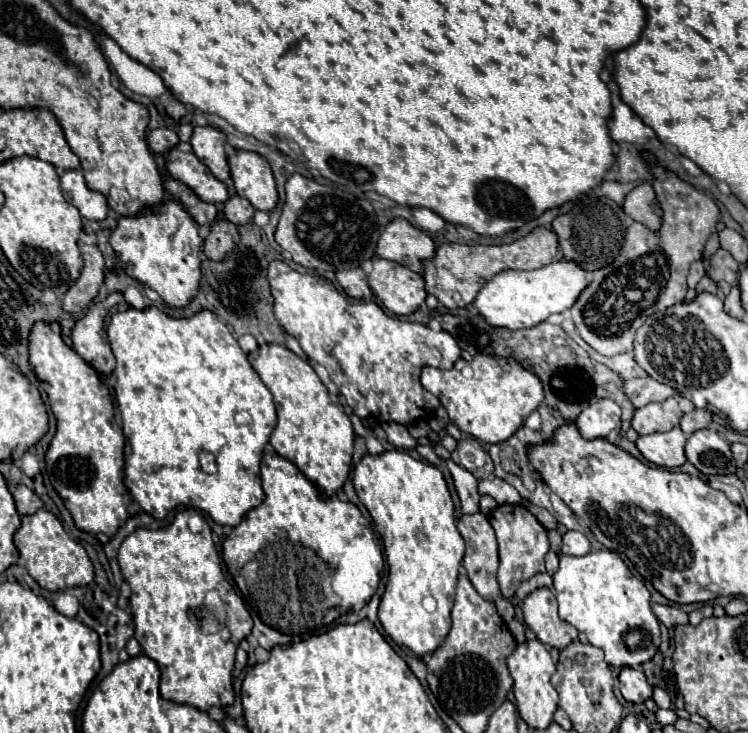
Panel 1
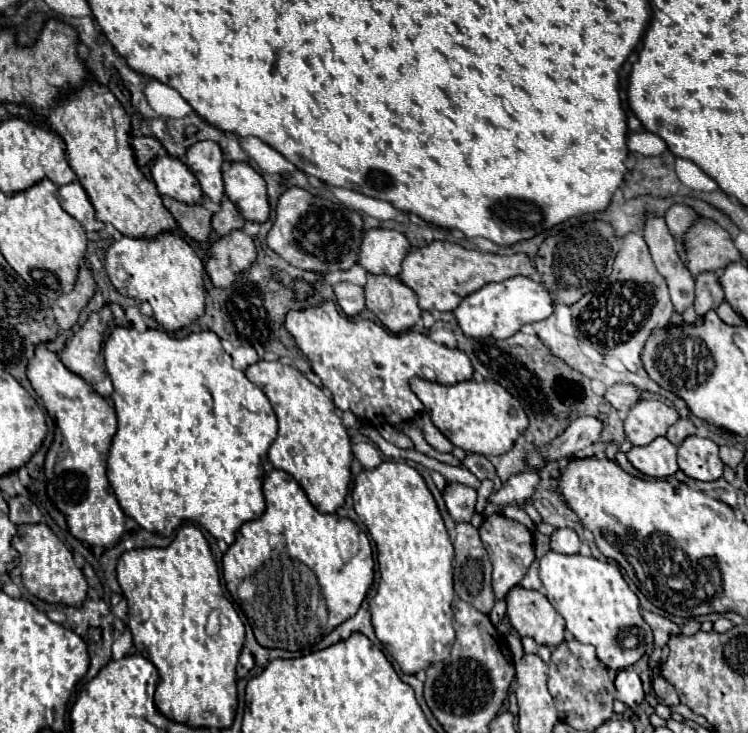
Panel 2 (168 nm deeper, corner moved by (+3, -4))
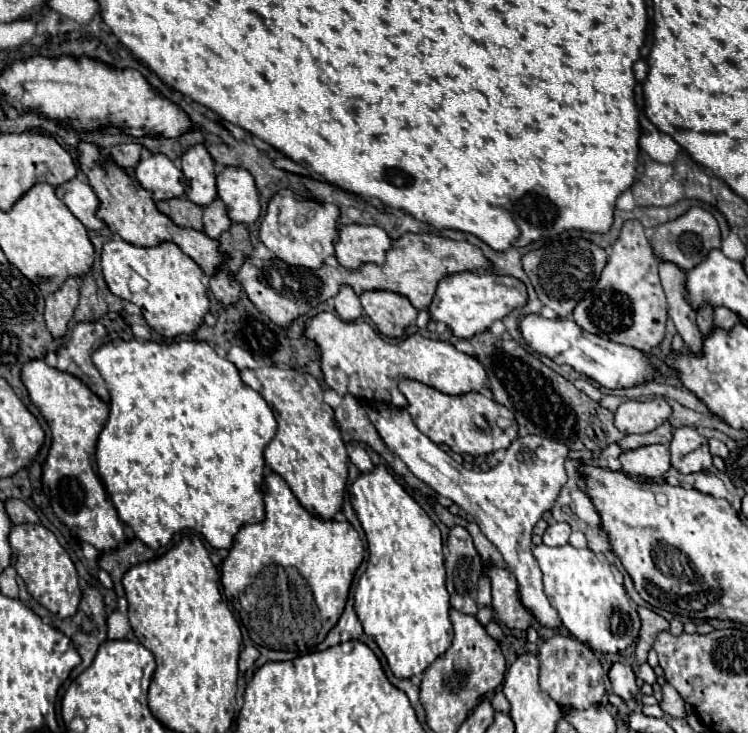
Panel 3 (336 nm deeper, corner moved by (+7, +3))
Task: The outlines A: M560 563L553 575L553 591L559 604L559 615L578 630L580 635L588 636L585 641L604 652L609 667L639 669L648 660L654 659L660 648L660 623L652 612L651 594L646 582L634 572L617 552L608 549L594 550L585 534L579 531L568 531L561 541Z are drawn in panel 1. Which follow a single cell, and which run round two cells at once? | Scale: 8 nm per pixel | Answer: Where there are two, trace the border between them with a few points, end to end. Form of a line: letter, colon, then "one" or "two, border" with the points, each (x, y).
A: two, border (592, 549), (579, 556), (561, 553)

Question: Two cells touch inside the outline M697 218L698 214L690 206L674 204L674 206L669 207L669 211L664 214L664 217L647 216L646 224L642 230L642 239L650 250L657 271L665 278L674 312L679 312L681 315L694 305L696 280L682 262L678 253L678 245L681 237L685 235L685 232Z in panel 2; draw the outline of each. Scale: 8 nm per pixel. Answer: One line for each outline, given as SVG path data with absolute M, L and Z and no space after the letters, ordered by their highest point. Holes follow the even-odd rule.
M674 204L664 214L668 230L678 243L680 243L681 237L685 235L685 232L687 232L697 218L698 214L690 206L683 204Z
M647 216L642 230L657 271L664 276L674 312L683 314L694 305L696 280L678 253L679 243L671 236L664 217Z

